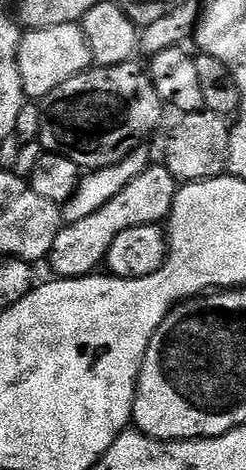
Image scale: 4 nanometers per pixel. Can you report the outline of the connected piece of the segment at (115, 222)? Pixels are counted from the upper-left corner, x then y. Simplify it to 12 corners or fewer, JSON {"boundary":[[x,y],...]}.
{"boundary":[[151,163],[114,199],[63,224],[48,264],[88,277],[129,229],[165,222],[180,182]]}

